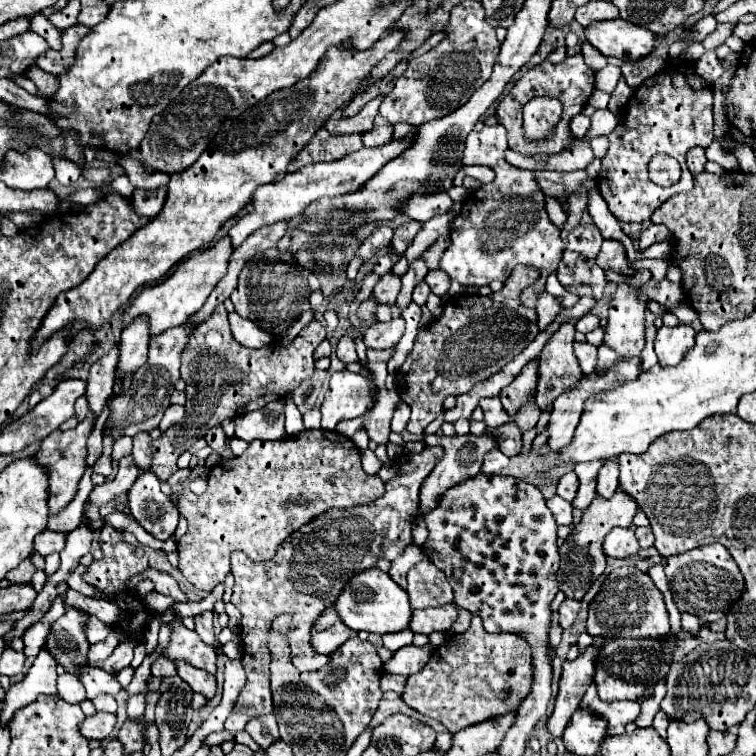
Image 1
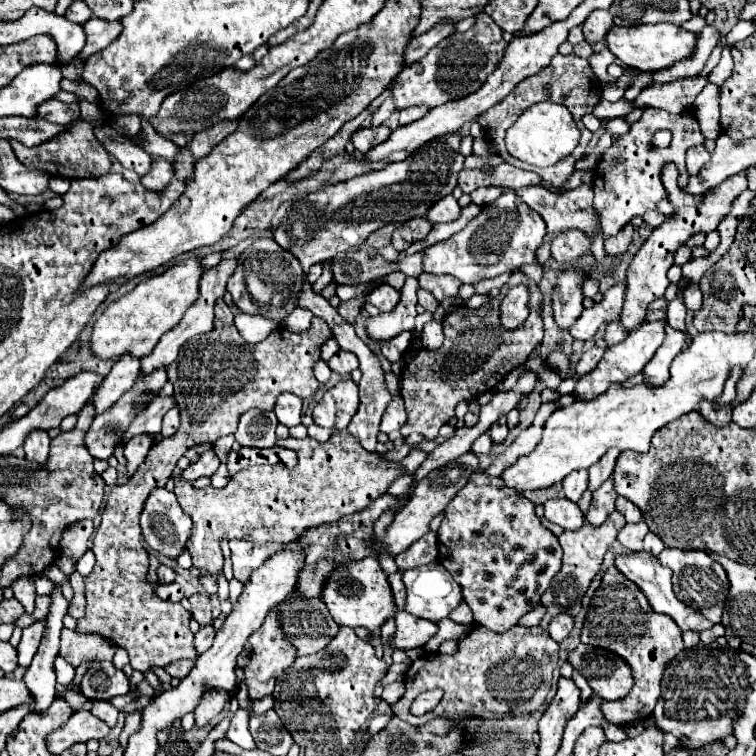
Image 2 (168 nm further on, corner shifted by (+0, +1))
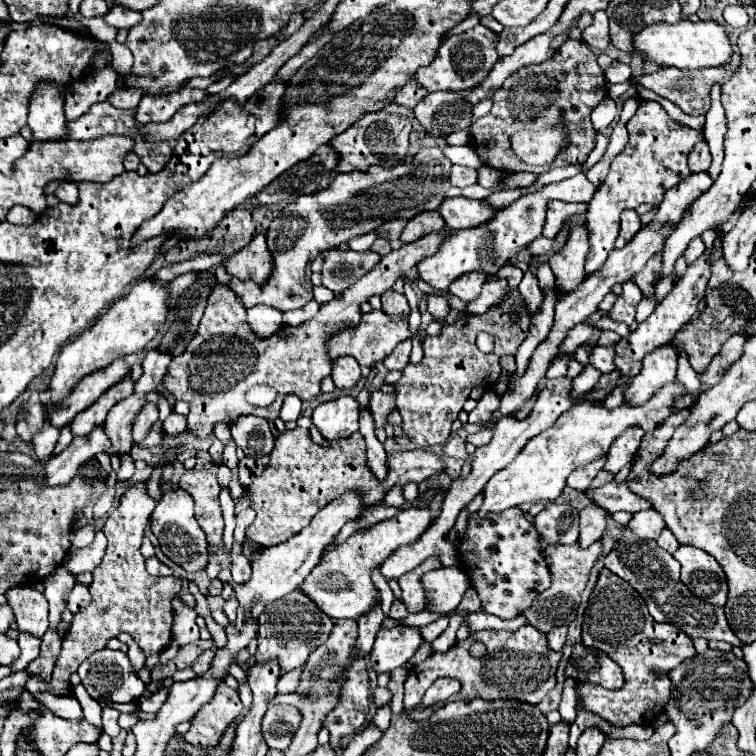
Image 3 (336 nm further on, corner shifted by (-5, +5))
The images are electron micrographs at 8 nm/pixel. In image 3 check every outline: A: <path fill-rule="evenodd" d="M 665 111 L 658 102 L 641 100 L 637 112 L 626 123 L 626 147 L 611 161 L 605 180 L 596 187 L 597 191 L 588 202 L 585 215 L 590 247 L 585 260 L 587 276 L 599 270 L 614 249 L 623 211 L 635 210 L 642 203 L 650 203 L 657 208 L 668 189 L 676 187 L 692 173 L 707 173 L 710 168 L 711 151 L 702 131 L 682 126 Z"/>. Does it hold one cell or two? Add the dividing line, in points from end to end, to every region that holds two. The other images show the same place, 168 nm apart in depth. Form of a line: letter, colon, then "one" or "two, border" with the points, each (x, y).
A: two, border (703, 140), (700, 140), (688, 153), (687, 166), (692, 172)

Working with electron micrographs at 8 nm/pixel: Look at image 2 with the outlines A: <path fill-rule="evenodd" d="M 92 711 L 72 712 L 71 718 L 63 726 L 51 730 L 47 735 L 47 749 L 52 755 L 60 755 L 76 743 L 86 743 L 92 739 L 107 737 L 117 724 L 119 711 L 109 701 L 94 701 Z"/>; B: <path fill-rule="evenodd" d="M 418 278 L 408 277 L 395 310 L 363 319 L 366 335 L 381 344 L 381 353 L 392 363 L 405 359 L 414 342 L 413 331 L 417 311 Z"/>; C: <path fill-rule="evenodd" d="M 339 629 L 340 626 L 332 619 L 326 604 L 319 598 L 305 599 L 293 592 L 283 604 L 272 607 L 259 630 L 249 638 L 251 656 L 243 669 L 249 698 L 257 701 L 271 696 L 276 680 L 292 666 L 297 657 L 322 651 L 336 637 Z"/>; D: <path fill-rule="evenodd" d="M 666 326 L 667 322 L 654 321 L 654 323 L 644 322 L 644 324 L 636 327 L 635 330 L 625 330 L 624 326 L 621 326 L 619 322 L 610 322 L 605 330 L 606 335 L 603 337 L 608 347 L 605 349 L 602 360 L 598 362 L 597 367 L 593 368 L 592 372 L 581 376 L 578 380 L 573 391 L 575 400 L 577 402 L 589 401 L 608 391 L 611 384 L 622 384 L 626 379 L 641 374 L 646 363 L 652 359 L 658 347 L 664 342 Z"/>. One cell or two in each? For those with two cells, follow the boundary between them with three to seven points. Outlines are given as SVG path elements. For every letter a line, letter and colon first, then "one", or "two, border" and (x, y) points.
A: two, border (90, 712), (100, 719), (110, 729)
B: two, border (410, 331), (404, 330), (380, 343)
C: two, border (279, 604), (276, 608), (277, 622), (283, 635), (295, 648), (297, 656)
D: two, border (629, 330), (622, 340), (608, 346)

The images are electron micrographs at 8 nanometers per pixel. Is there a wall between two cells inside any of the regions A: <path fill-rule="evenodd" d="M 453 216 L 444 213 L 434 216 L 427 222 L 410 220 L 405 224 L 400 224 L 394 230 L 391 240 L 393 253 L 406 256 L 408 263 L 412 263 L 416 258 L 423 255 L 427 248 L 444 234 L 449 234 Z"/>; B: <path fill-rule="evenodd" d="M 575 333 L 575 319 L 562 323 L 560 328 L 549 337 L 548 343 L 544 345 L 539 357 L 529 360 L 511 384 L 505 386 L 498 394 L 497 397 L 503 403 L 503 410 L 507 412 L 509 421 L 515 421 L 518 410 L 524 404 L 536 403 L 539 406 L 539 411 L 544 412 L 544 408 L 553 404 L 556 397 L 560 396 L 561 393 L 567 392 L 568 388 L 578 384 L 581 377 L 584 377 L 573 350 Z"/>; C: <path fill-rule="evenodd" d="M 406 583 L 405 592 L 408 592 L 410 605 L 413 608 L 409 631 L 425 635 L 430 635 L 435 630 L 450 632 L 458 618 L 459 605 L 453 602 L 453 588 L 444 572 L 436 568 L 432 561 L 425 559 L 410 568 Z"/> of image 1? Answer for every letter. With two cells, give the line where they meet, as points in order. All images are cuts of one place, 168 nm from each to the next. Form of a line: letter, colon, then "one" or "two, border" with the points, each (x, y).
A: two, border (423, 222), (403, 252), (403, 255)
B: two, border (539, 357), (539, 363), (536, 367), (535, 402)
C: two, border (452, 602), (444, 603), (441, 606), (413, 609)

